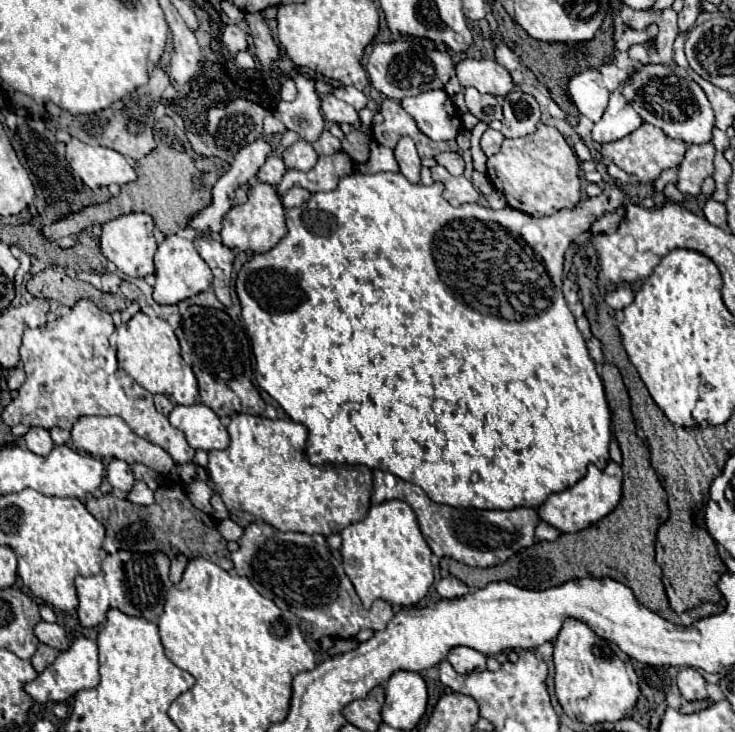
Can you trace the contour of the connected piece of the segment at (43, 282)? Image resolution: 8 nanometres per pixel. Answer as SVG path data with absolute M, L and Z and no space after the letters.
M51 266L33 275L27 282L28 292L35 298L46 299L49 303L47 321L54 322L60 316L66 316L76 300L88 298L100 308L108 308L110 312L122 310L122 296L108 296L94 288L88 282L82 282L78 278L71 278L58 266Z

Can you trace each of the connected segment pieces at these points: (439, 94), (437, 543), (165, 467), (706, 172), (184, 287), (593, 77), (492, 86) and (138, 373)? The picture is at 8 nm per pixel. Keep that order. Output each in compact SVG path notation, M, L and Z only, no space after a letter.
M444 90L422 92L414 98L402 100L400 104L432 140L454 140L462 128L460 114Z
M374 470L374 492L372 492L372 504L382 504L384 500L404 500L414 510L422 536L432 548L432 552L439 557L450 557L458 562L476 566L476 568L488 568L502 564L506 558L516 554L522 548L528 548L534 544L534 528L540 522L536 510L532 508L514 508L514 510L460 510L444 504L432 502L426 492L406 482L390 472Z
M82 416L72 428L72 442L78 450L84 450L94 458L118 458L130 466L144 464L156 472L170 472L174 466L174 460L160 446L136 436L120 416Z
M706 142L706 144L692 144L680 164L680 172L684 176L678 178L678 188L684 194L698 194L700 192L700 184L706 176L710 176L714 172L714 144Z
M168 236L156 250L154 256L156 268L156 284L154 284L154 300L158 304L178 304L190 296L206 292L212 286L212 272L208 264L200 258L194 244L180 236Z
M586 70L570 78L568 92L576 108L582 116L586 116L592 122L598 122L604 114L604 108L608 106L610 92L602 84L602 76L598 70Z
M466 58L456 64L456 76L462 86L474 86L482 94L506 96L514 90L512 74L496 60Z
M138 312L130 322L119 325L110 336L112 347L118 348L120 366L150 394L164 394L172 404L194 404L198 398L198 384L192 368L180 356L180 344L174 328L158 318Z

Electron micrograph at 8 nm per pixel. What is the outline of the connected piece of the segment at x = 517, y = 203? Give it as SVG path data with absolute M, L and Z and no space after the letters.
M538 124L532 134L504 140L500 152L488 158L488 178L504 194L508 206L538 218L574 208L582 200L578 156L564 136L548 124Z

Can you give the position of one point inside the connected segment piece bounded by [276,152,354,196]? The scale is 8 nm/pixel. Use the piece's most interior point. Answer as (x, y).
(329, 169)

